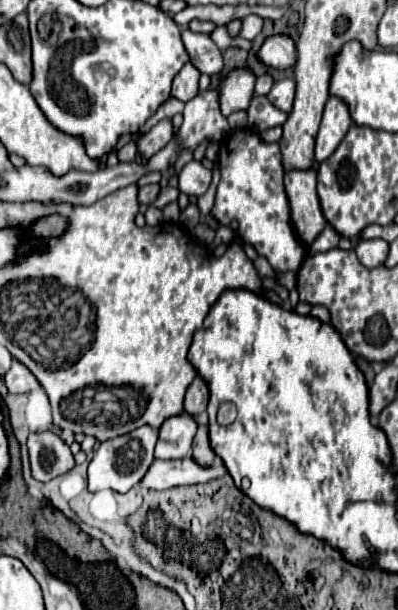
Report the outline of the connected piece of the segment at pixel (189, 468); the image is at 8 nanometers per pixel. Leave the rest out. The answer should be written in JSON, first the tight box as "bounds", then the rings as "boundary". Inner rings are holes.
{"bounds":[142,457,226,491],"boundary":[[[192,457],[174,459],[174,461],[156,459],[150,465],[150,471],[146,473],[146,479],[142,479],[142,485],[148,487],[148,489],[164,491],[164,489],[182,487],[182,485],[208,483],[208,481],[220,479],[224,475],[226,475],[226,469],[220,463],[202,467]]]}

